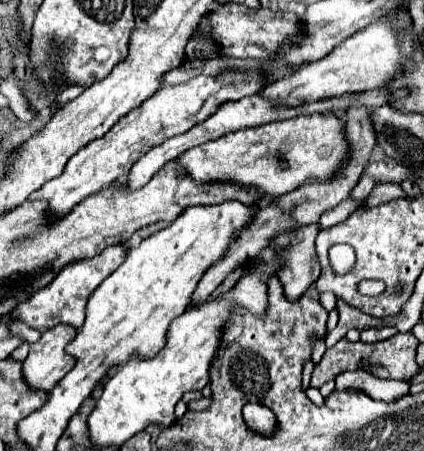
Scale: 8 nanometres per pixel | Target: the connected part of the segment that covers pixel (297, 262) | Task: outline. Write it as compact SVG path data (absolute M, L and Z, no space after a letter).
M308 224L308 226L296 228L292 236L280 234L274 238L274 242L284 250L282 256L286 258L286 262L278 272L278 278L284 286L284 296L290 302L300 300L300 296L320 276L320 264L314 248L314 238L318 230L320 230L318 224Z

